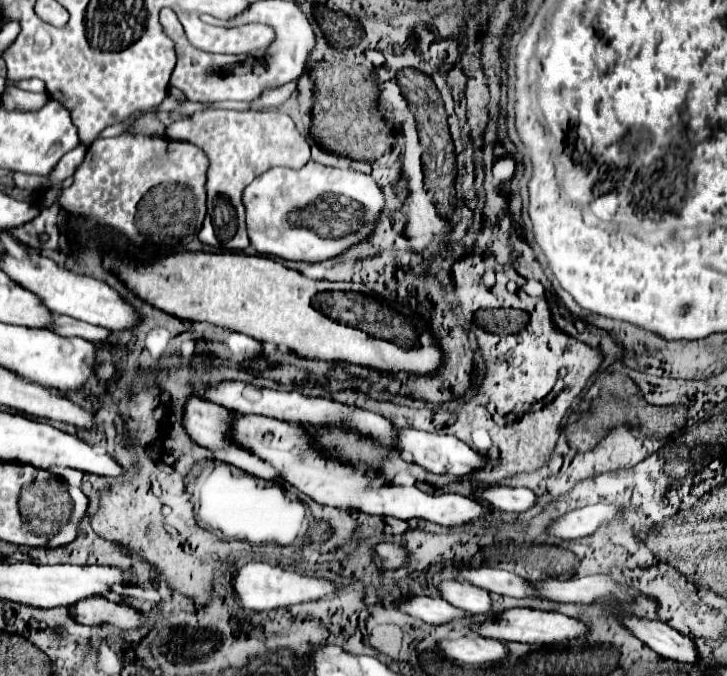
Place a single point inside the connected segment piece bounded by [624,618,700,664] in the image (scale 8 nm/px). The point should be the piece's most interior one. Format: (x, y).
(666, 641)

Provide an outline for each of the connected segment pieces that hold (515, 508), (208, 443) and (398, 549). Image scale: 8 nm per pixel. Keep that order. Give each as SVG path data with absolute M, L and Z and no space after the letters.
M490 486L490 488L476 488L476 496L484 498L488 504L504 512L522 514L528 512L536 504L536 494L528 488L510 488L510 486Z
M190 398L186 404L184 428L188 436L200 446L218 450L242 450L242 446L230 436L234 422L236 414L220 404L202 398Z
M378 544L376 550L376 564L380 570L394 570L400 568L406 556L406 550L398 544Z

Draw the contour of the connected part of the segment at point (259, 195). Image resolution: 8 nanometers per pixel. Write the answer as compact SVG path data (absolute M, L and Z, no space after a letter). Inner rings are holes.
M308 162L298 170L272 168L242 194L248 238L256 252L308 264L336 258L332 254L344 254L352 244L370 240L376 228L374 214L382 210L382 200L386 196L372 176L316 162Z

